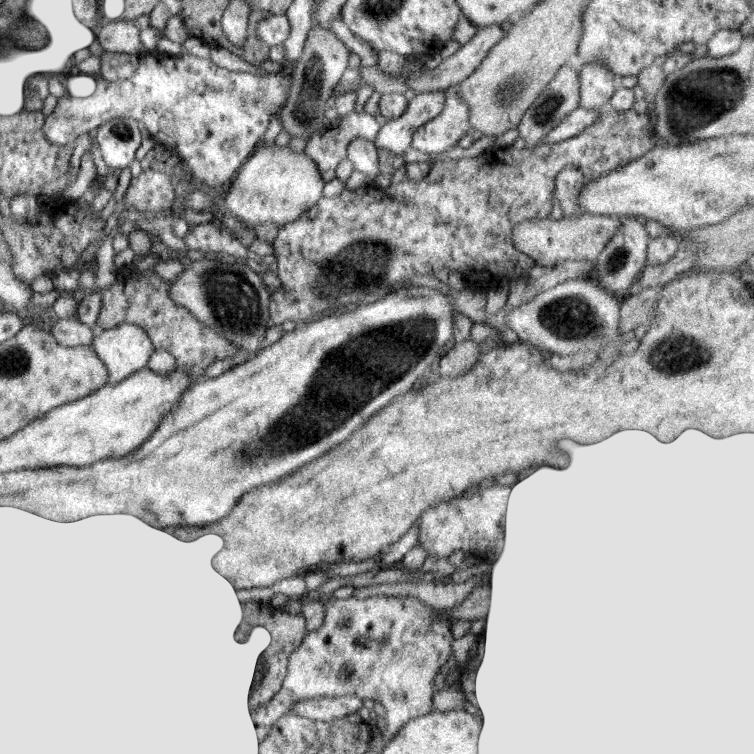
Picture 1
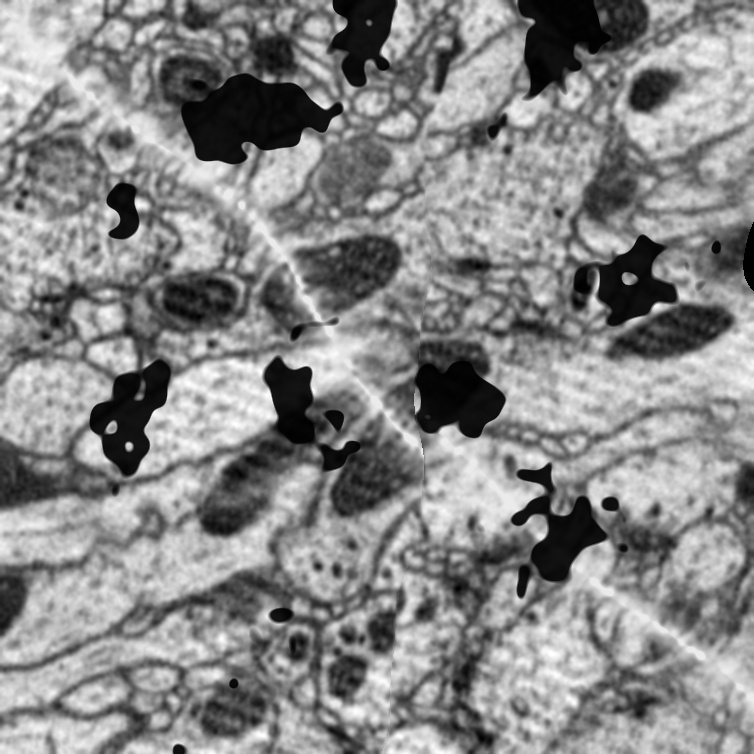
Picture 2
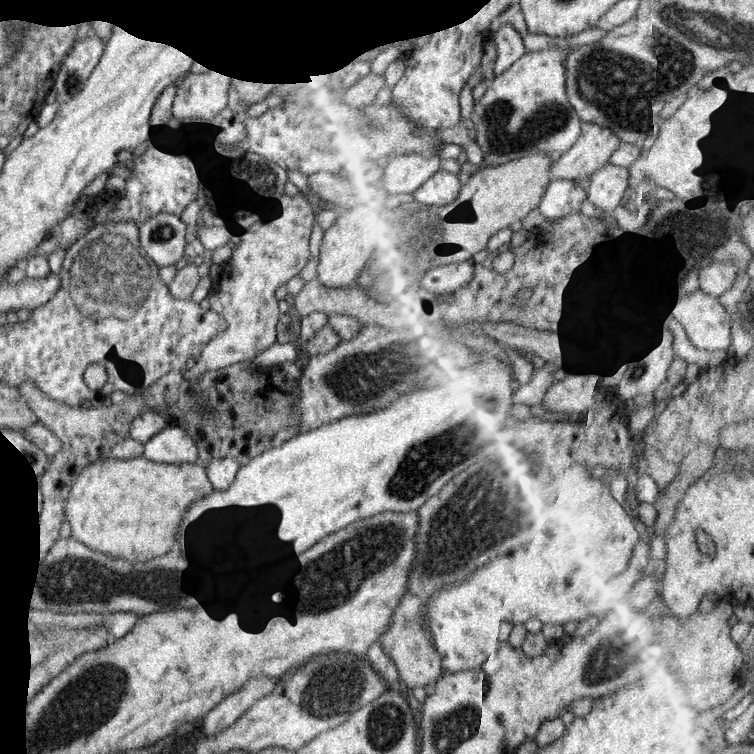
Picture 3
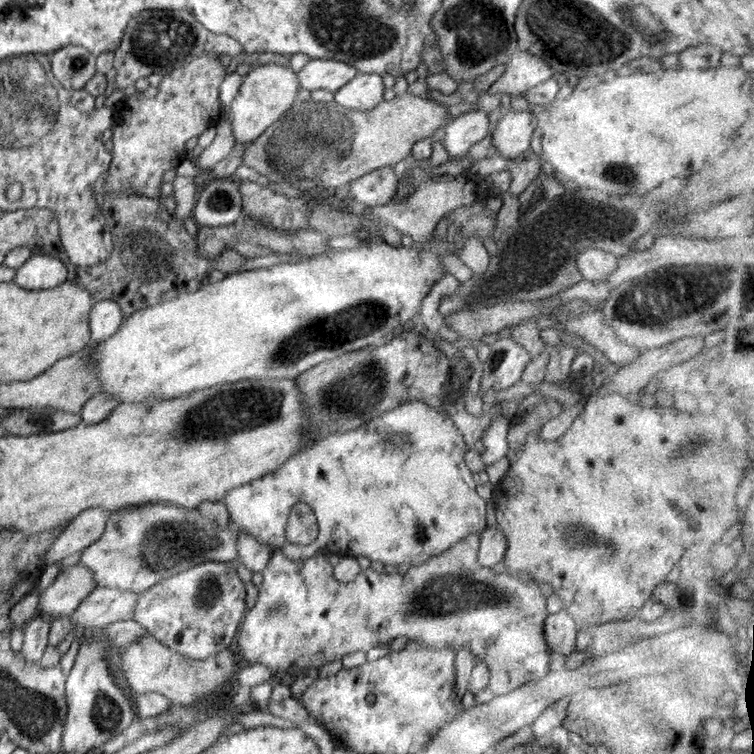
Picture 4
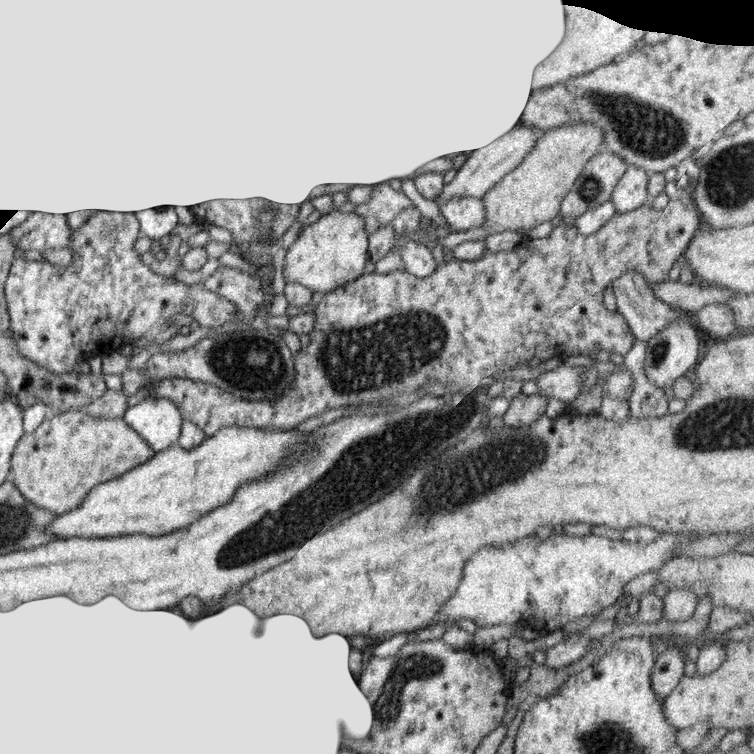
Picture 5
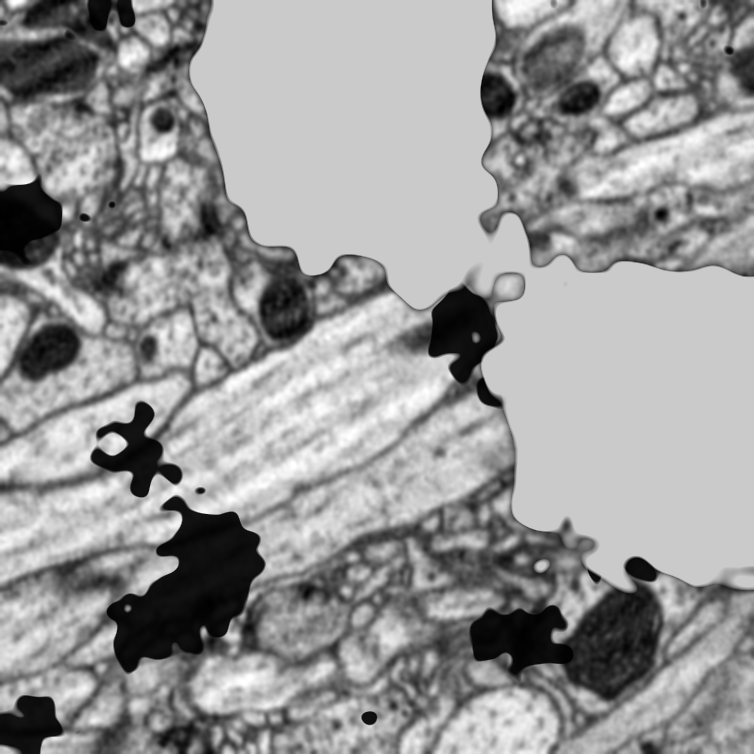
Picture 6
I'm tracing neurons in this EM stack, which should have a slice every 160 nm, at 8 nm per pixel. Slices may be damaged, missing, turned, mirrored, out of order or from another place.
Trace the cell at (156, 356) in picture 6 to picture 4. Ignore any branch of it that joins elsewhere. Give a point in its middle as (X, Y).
(41, 273)

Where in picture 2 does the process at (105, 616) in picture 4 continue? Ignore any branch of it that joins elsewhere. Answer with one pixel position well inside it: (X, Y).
(160, 679)

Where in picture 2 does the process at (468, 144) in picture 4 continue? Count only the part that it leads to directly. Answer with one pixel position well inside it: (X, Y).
(524, 111)

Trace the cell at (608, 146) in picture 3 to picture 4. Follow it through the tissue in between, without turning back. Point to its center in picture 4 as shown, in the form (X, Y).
(525, 72)

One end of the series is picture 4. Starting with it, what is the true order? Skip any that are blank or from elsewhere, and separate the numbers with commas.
4, 3, 2, 5, 1, 6

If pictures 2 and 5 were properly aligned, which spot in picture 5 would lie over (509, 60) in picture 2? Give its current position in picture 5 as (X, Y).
(556, 169)

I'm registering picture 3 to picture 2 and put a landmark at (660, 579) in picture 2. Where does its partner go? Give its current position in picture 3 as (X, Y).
(753, 623)

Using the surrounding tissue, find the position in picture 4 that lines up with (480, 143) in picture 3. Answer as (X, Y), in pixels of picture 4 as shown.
(415, 56)

